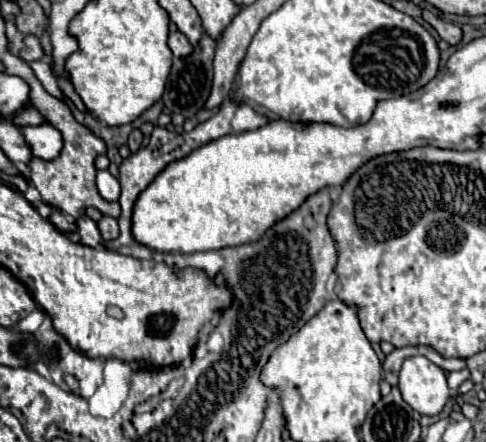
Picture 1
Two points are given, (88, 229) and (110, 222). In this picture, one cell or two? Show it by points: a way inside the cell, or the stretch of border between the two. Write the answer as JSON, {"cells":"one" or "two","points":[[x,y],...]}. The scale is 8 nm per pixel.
{"cells":"two","points":[[97,223],[103,242]]}

